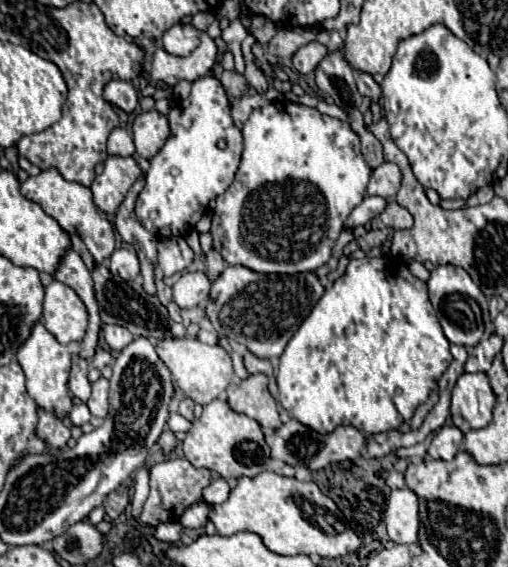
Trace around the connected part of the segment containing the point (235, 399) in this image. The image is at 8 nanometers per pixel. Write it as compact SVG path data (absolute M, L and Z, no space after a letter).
M249 375L245 381L231 383L227 387L229 407L237 413L243 413L255 419L263 429L281 427L277 401L271 397L267 389L265 375Z

